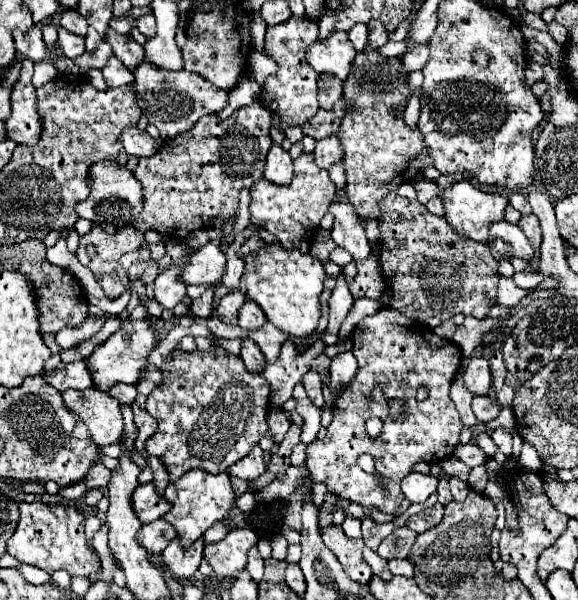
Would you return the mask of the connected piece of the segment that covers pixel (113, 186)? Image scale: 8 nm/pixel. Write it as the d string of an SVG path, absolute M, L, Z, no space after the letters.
M95 163L91 167L91 195L81 201L75 211L81 219L89 219L95 225L115 225L117 229L127 227L143 211L143 185L135 175L119 163Z

